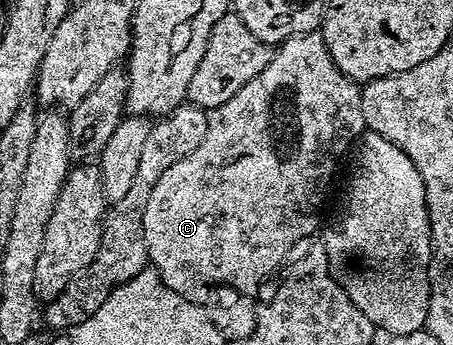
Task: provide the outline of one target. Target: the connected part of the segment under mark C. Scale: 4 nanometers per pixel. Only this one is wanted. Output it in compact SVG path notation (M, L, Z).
M322 30L289 37L285 42L278 44L269 65L265 65L265 69L261 69L261 73L257 73L253 77L253 81L249 81L249 85L237 89L237 93L233 93L233 97L229 97L229 101L225 101L225 105L216 107L208 114L205 137L202 138L201 145L197 145L197 149L193 149L185 157L181 157L181 161L177 161L177 165L169 165L169 169L165 169L165 173L161 173L161 181L157 181L157 185L153 185L153 193L149 193L149 205L145 205L145 245L150 266L154 267L163 283L169 289L173 289L173 293L183 295L186 299L198 300L212 287L220 285L232 287L241 293L254 296L255 290L275 270L278 272L284 266L285 260L292 254L292 252L290 253L291 246L299 242L302 244L304 240L311 237L306 237L306 235L313 234L315 230L316 234L320 230L319 214L323 211L323 202L327 199L327 190L330 189L331 178L335 175L335 162L347 150L349 150L348 152L352 150L353 144L364 134L364 131L360 84L341 73L341 69L337 69L323 40Z

